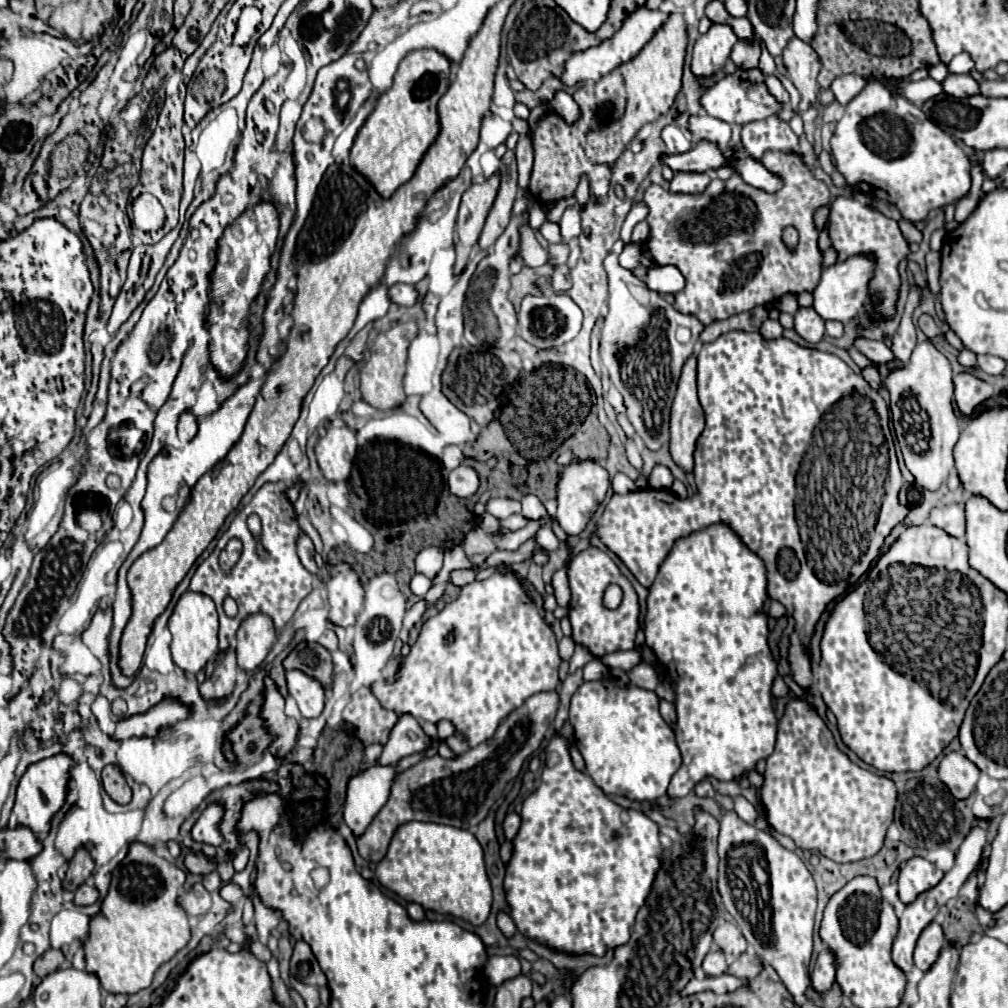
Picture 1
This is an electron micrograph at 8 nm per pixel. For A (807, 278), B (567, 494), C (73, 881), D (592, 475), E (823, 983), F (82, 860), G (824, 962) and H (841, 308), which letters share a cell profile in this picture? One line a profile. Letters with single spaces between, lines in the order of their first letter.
A
B D
C F
E G
H

